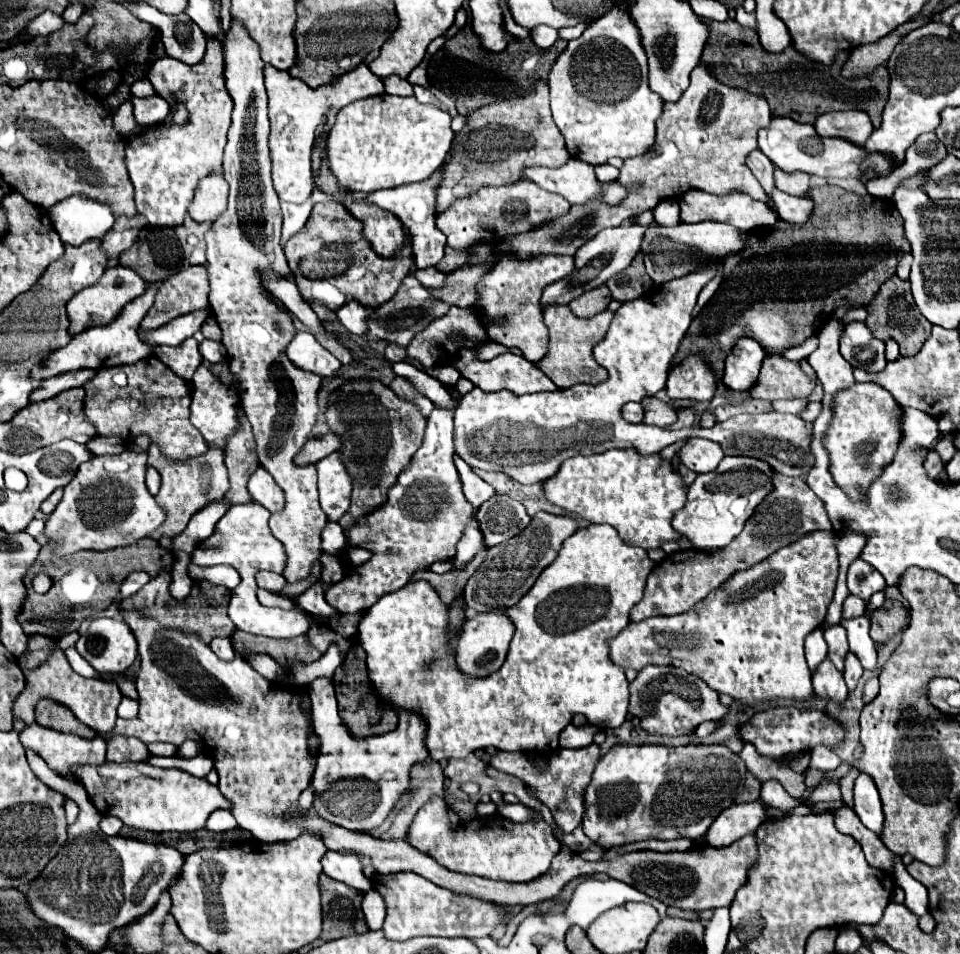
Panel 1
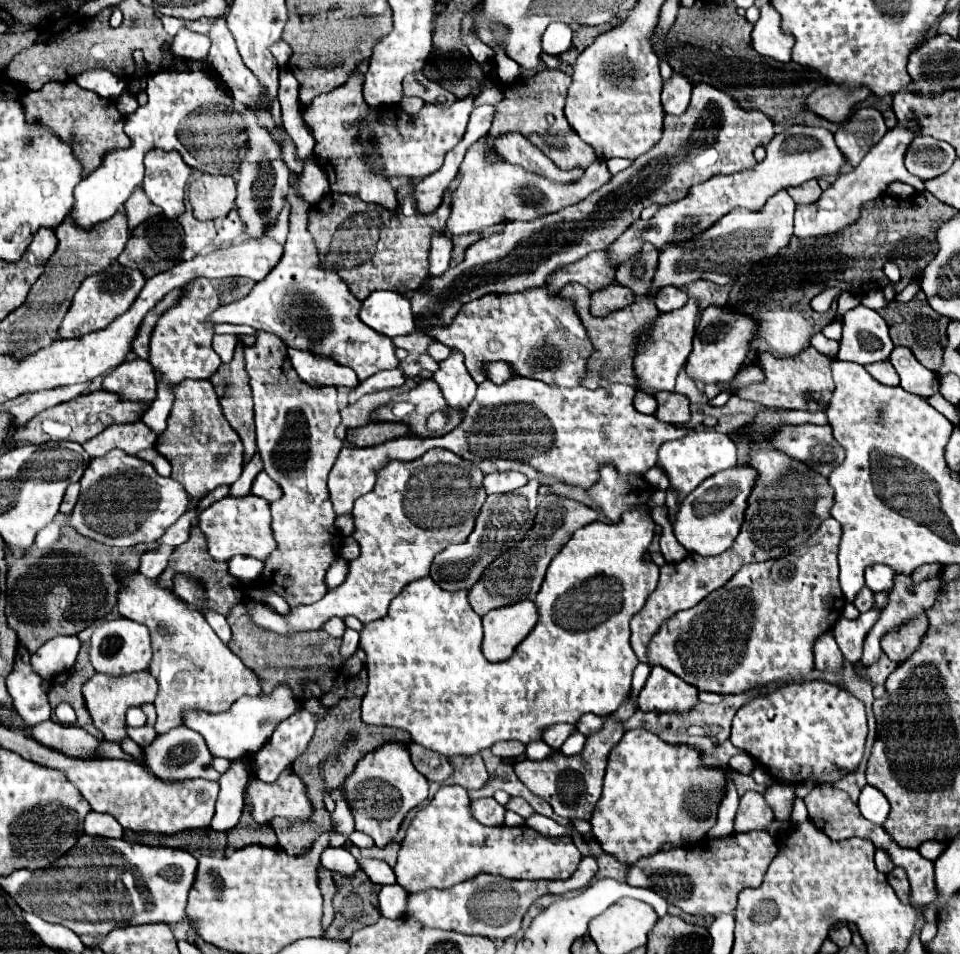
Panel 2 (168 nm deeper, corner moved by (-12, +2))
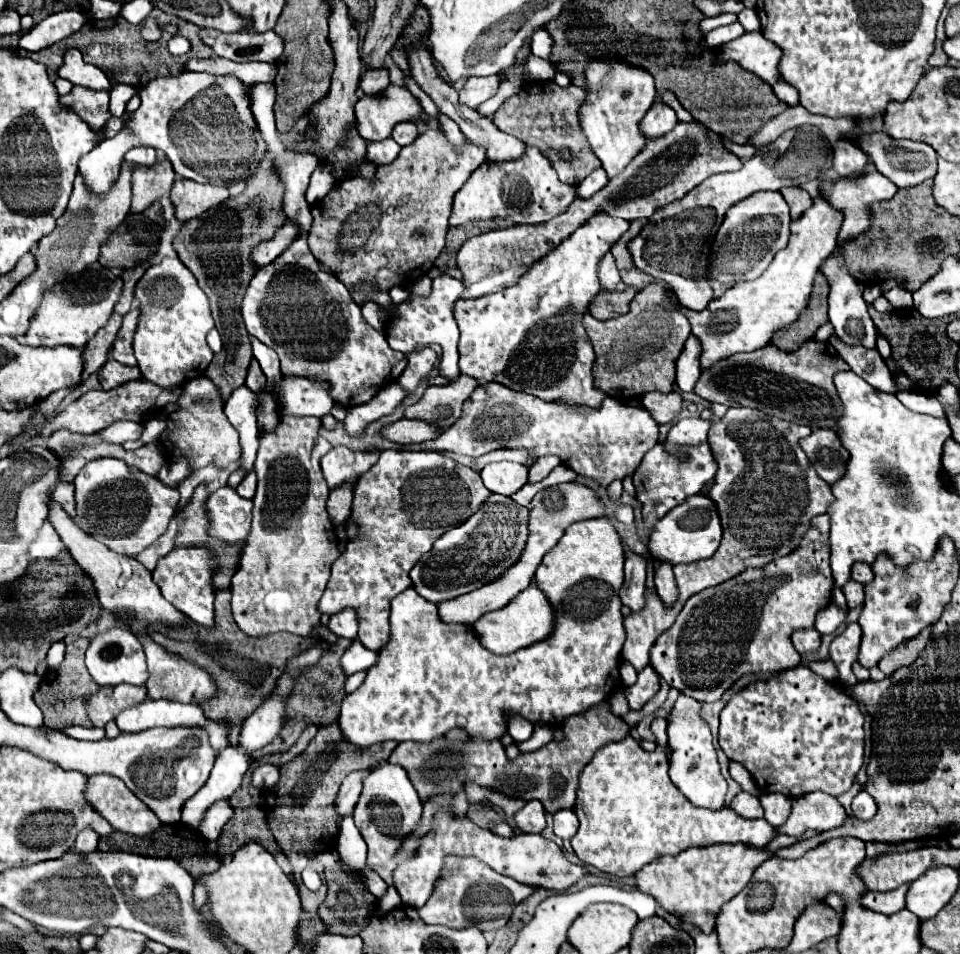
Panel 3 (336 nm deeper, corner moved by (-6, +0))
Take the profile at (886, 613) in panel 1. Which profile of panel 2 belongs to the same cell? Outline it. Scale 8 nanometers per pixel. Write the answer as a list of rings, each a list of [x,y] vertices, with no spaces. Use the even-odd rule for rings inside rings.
[[[921,615],[921,617],[913,619],[911,623],[907,623],[905,627],[899,627],[897,631],[887,633],[881,641],[881,647],[883,647],[885,655],[895,663],[905,661],[919,647],[921,639],[927,633],[927,627],[929,627],[927,617]]]

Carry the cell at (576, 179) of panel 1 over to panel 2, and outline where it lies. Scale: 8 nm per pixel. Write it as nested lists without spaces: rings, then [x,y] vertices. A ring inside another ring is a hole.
[[[521,133],[499,135],[493,141],[491,147],[501,159],[505,159],[509,163],[515,163],[515,165],[521,165],[527,171],[545,175],[545,177],[561,181],[561,183],[577,181],[583,175],[583,169],[575,169],[575,171],[559,169],[543,151],[539,151],[537,145],[529,143],[529,139],[525,139]]]

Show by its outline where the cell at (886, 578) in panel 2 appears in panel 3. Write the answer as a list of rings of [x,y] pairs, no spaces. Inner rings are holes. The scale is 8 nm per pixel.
[[[855,565],[853,581],[861,583],[861,585],[867,585],[869,581],[873,581],[873,577],[875,577],[875,573],[873,573],[873,569],[869,565]]]

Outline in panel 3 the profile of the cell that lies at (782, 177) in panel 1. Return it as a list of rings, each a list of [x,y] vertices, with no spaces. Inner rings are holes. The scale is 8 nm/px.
[[[783,187],[781,195],[785,197],[787,205],[791,207],[791,219],[801,217],[813,205],[811,195],[803,187]]]

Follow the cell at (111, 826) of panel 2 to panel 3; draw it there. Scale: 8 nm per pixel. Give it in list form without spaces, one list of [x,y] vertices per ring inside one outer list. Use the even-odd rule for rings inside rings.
[[[83,829],[79,835],[77,835],[77,841],[75,841],[75,851],[83,851],[83,853],[91,853],[97,849],[99,845],[99,839],[101,835],[93,829]]]

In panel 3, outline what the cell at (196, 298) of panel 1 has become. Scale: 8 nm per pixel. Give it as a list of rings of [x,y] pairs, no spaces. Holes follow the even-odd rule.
[[[135,307],[131,309],[131,313],[127,313],[123,317],[123,325],[117,333],[117,339],[113,341],[113,351],[111,351],[111,357],[123,365],[137,365],[137,359],[133,355],[133,337],[135,337],[135,331],[137,331],[137,321],[139,321],[139,315],[141,315],[141,309]]]

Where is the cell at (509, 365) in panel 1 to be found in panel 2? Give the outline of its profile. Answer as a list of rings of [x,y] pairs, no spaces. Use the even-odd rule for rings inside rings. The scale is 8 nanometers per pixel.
[[[491,363],[487,371],[489,371],[489,379],[493,383],[503,383],[503,381],[507,381],[507,379],[513,377],[513,373],[511,373],[511,369],[509,369],[507,363]]]

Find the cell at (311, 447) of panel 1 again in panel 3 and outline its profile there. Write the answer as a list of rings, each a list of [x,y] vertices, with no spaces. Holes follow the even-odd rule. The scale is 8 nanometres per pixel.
[[[401,419],[385,425],[381,429],[381,435],[399,445],[407,445],[407,443],[421,443],[431,437],[437,437],[439,431],[433,425],[427,425],[425,421],[419,419]]]

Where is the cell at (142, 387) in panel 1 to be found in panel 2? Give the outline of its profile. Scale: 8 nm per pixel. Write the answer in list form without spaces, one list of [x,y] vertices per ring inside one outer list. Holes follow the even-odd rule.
[[[141,359],[125,361],[103,379],[103,389],[123,395],[129,401],[145,401],[149,405],[157,395],[153,367]]]

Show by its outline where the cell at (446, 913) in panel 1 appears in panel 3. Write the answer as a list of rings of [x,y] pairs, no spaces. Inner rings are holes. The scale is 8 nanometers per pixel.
[[[459,861],[457,871],[447,871],[447,877],[443,877],[443,881],[439,881],[439,885],[435,887],[431,901],[427,901],[427,905],[417,911],[425,923],[445,925],[451,929],[465,929],[473,925],[481,931],[497,931],[507,925],[515,905],[527,899],[533,891],[537,891],[537,887],[491,871],[481,861]]]

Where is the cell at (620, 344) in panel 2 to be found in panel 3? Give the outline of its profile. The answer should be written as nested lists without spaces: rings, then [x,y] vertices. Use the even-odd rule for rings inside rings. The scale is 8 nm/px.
[[[649,283],[635,295],[625,315],[619,315],[611,321],[597,321],[589,313],[583,315],[583,327],[595,349],[595,389],[619,401],[643,397],[649,391],[673,391],[675,361],[681,355],[687,337],[691,335],[687,317],[681,315],[675,305],[677,299],[667,297],[659,283]]]

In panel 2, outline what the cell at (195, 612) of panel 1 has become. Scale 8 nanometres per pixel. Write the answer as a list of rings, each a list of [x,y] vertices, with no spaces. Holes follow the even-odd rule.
[[[191,527],[189,531],[189,539],[175,547],[171,559],[169,559],[169,565],[167,569],[161,573],[159,581],[163,587],[167,587],[171,591],[173,583],[171,583],[171,577],[177,573],[177,571],[183,571],[183,573],[189,573],[189,575],[195,575],[199,577],[199,581],[205,585],[205,591],[207,591],[207,607],[209,609],[215,609],[217,613],[221,615],[227,615],[229,607],[233,607],[235,603],[241,603],[243,601],[243,587],[241,587],[241,581],[237,581],[229,569],[227,569],[227,563],[221,561],[217,563],[209,553],[207,553],[207,543],[205,543],[205,535],[201,535],[201,529],[199,527]]]

